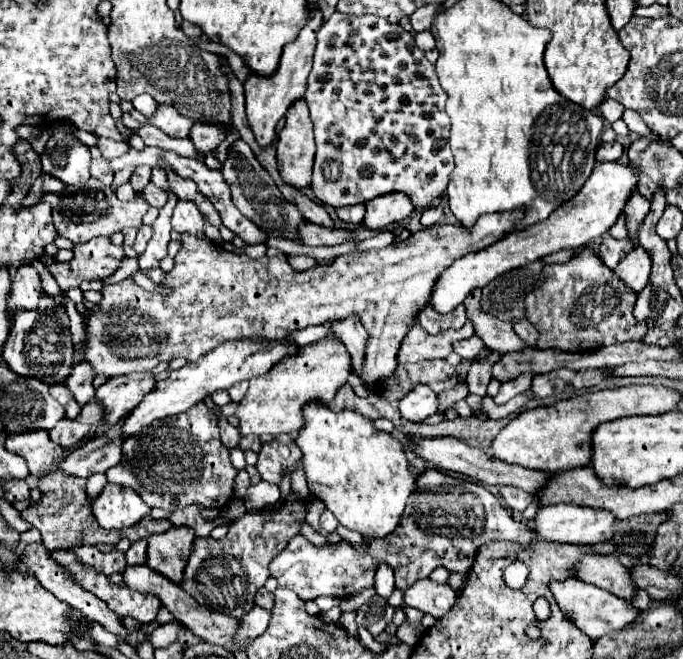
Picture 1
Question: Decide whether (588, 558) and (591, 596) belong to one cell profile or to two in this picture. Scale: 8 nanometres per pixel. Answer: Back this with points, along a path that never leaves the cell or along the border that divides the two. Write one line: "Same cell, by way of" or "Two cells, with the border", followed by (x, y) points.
Two cells, with the border (573, 577), (599, 587), (599, 589), (610, 591), (613, 595), (629, 602)

